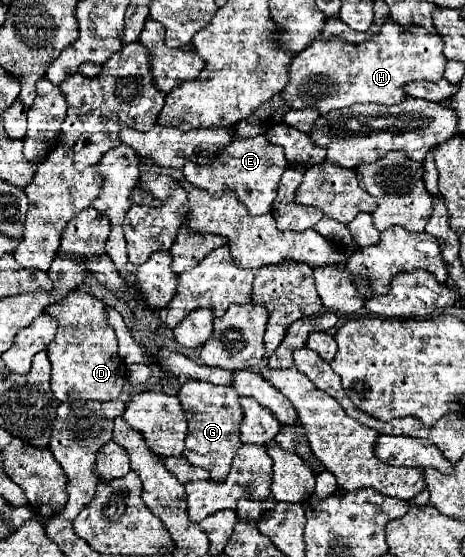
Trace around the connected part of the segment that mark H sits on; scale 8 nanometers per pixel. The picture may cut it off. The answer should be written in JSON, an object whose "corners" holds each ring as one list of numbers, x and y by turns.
{"corners":[[391,16,383,22,383,32,379,36,371,36,363,44,343,44,341,40,323,40,315,38,311,46,307,46,299,56,293,58,289,68,289,82,283,88,283,100,299,110,299,108,315,108,319,114,327,114,331,110,347,108,359,102,377,102,377,104,399,104,407,98,403,88,415,80,435,82,445,74,447,58,443,54,443,40,437,32,429,32,423,26,401,26,391,20]]}

